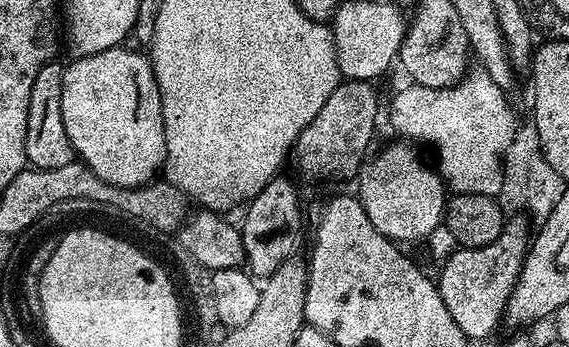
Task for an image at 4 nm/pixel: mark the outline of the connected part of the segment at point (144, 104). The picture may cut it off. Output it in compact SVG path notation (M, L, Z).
M129 47L70 59L70 64L64 65L61 109L67 138L80 163L95 170L103 182L138 188L165 167L165 131L153 61Z

